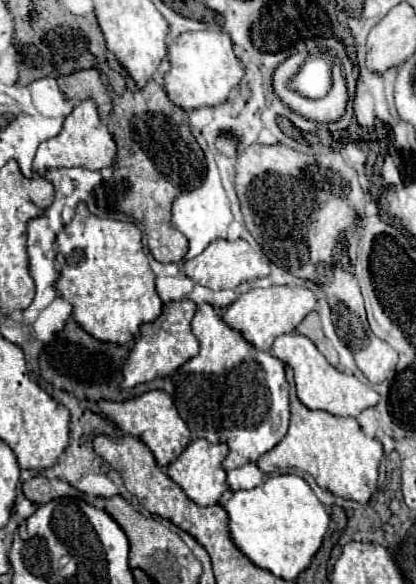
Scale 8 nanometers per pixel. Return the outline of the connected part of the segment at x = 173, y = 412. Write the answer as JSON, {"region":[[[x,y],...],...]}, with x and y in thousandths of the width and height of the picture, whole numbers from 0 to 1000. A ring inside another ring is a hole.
{"region":[[[365,668],[332,682],[313,682],[293,688],[236,685],[231,692],[236,692],[240,705],[255,709],[260,716],[269,716],[298,743],[322,747],[337,757],[346,757],[365,771],[375,791],[389,801],[409,798],[442,774],[442,767],[457,760],[457,736],[428,712],[428,702],[423,702],[413,682],[394,668]]]}

